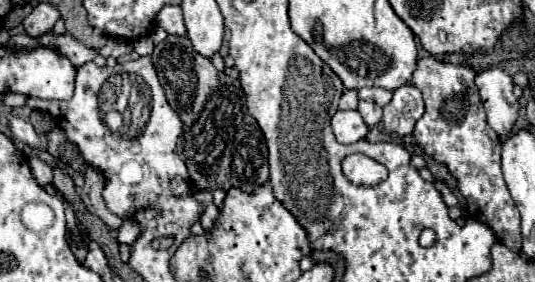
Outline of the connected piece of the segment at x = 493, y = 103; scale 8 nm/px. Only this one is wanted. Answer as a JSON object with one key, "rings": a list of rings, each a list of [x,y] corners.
{"rings":[[[489,68],[477,74],[475,78],[483,108],[487,112],[489,126],[503,138],[507,136],[517,122],[519,102],[513,94],[513,80],[499,68]]]}

